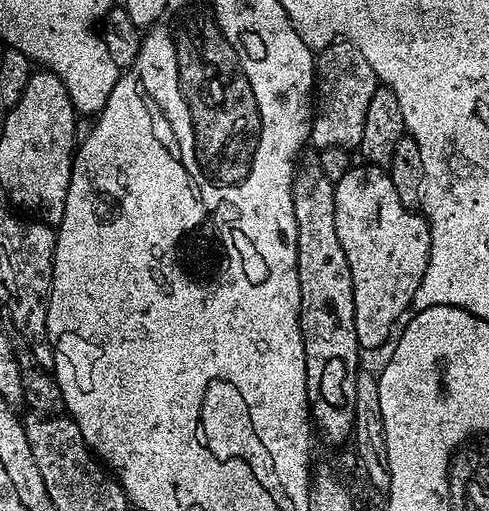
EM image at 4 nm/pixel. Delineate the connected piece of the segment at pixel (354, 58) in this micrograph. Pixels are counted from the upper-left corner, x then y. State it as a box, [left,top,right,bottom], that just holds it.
[311,41,378,149]

